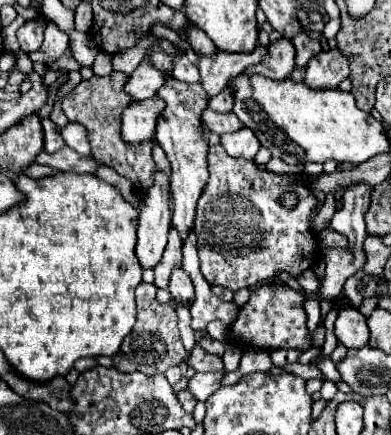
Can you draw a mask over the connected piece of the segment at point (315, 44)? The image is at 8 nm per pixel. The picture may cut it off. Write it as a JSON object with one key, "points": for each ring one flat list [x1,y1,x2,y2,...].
{"points":[[305,33,293,37,293,45,297,49,297,65,307,65,307,61,321,51,321,43,317,39,307,37]]}

